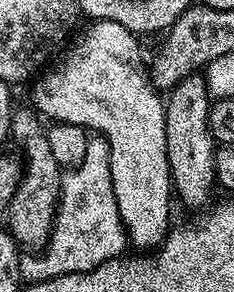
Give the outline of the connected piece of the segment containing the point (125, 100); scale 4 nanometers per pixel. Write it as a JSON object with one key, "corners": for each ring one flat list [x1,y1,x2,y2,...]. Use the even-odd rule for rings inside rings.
{"corners":[[92,20,87,24,89,26,80,35,77,33,67,43,63,53,31,83,30,102,45,119,52,118,48,120,53,123,65,122,81,126,108,142,110,180,124,232,128,235,129,243,133,247,137,246,137,251,152,252,169,232,168,205,174,202,170,164,166,156,165,99,152,85,152,79,146,73,145,59,144,62,140,59,141,39,137,35,122,28,122,24,117,22]]}

